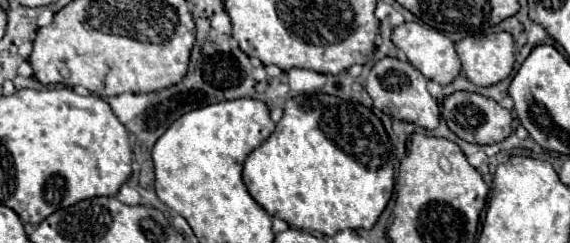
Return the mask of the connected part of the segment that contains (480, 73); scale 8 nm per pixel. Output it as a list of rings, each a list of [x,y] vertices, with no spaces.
[[[509,32],[467,36],[455,44],[465,76],[477,86],[491,86],[507,78],[515,64],[515,40]]]

